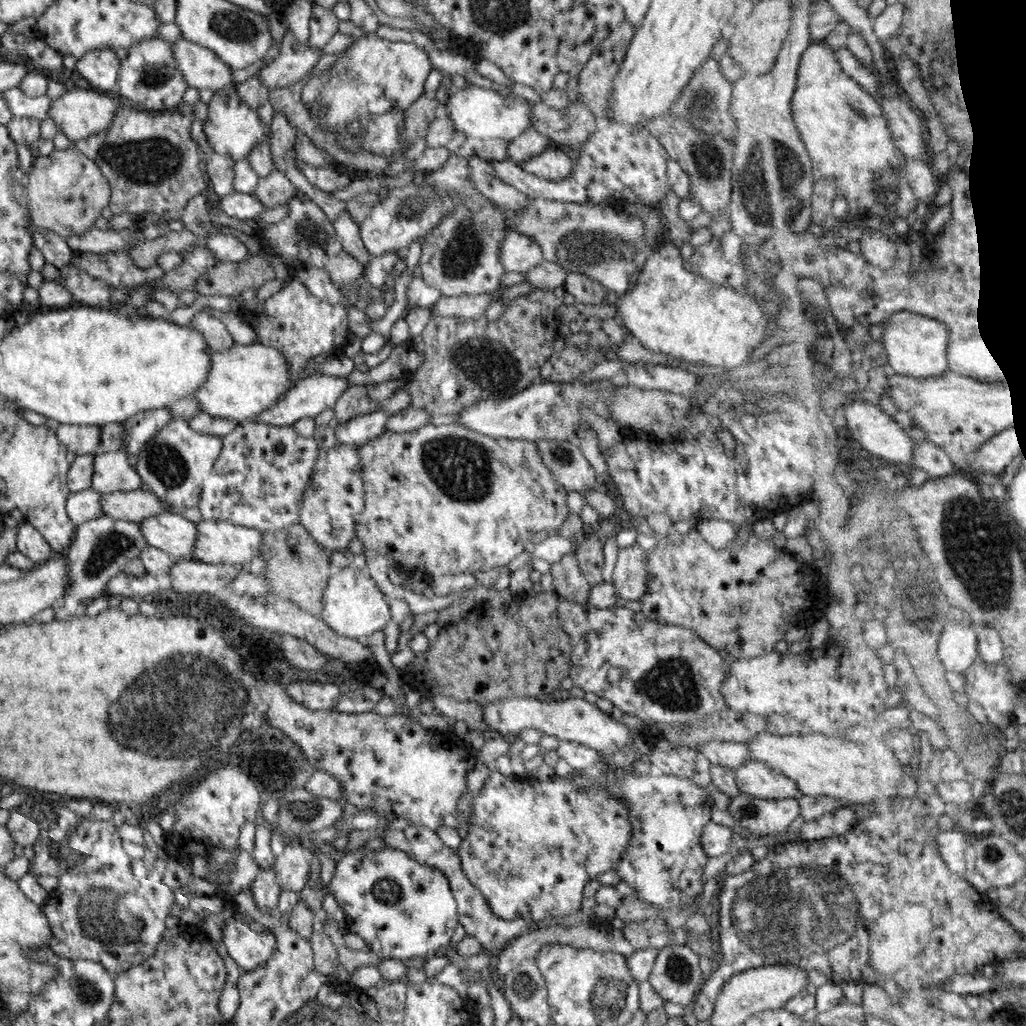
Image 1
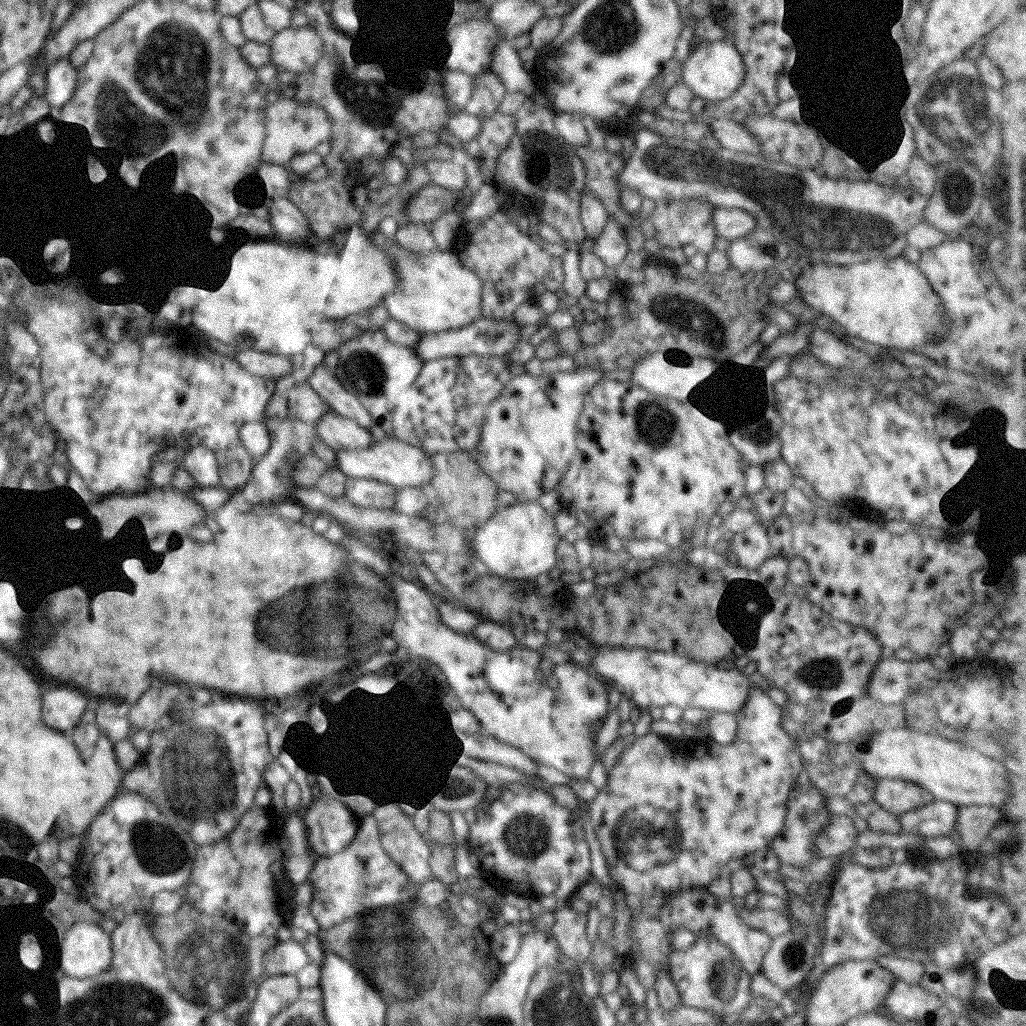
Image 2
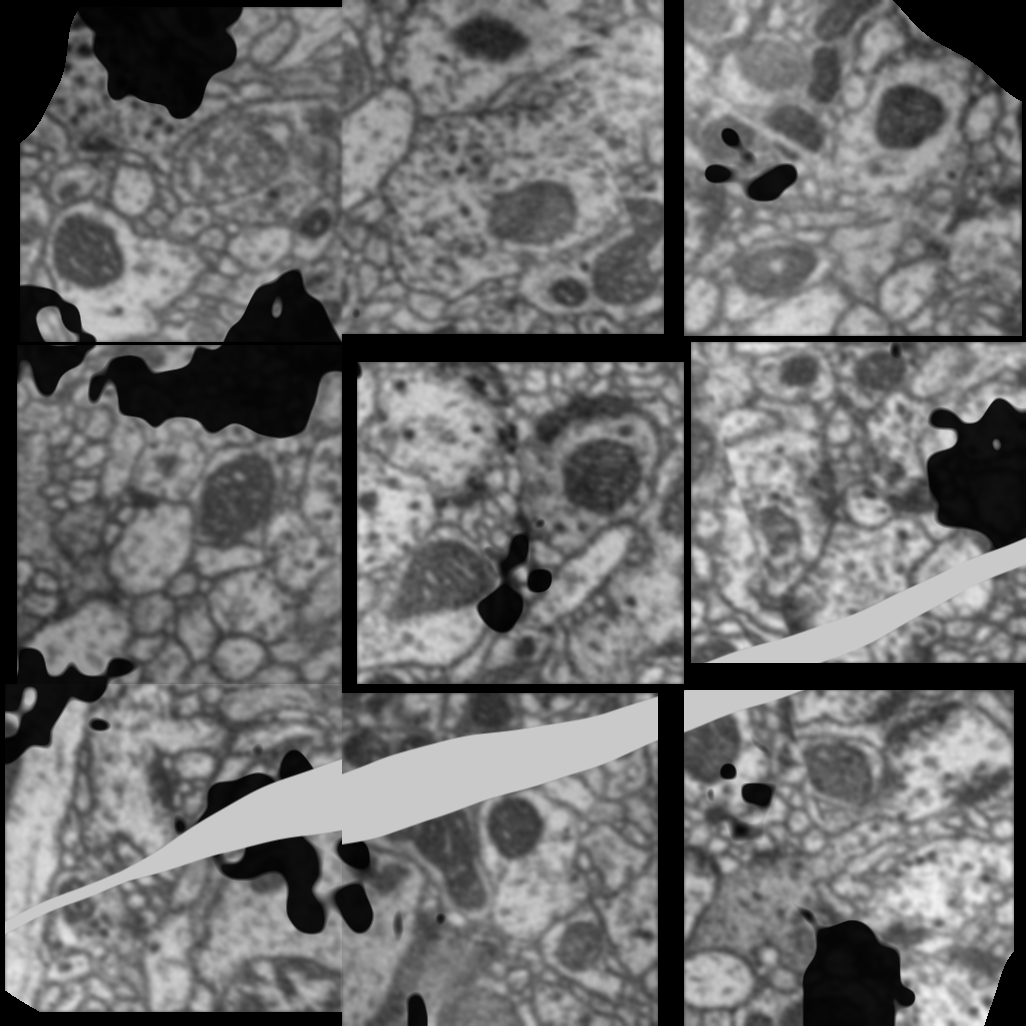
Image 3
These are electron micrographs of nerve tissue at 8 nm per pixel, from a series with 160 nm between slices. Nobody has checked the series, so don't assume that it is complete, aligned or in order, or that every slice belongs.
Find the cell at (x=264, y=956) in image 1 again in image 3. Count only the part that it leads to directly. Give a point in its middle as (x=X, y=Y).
(x=577, y=946)

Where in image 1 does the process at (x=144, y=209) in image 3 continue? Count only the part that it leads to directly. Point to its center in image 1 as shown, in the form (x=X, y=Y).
(x=494, y=117)

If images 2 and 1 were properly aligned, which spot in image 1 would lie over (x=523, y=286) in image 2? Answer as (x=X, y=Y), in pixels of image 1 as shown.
(x=301, y=353)

